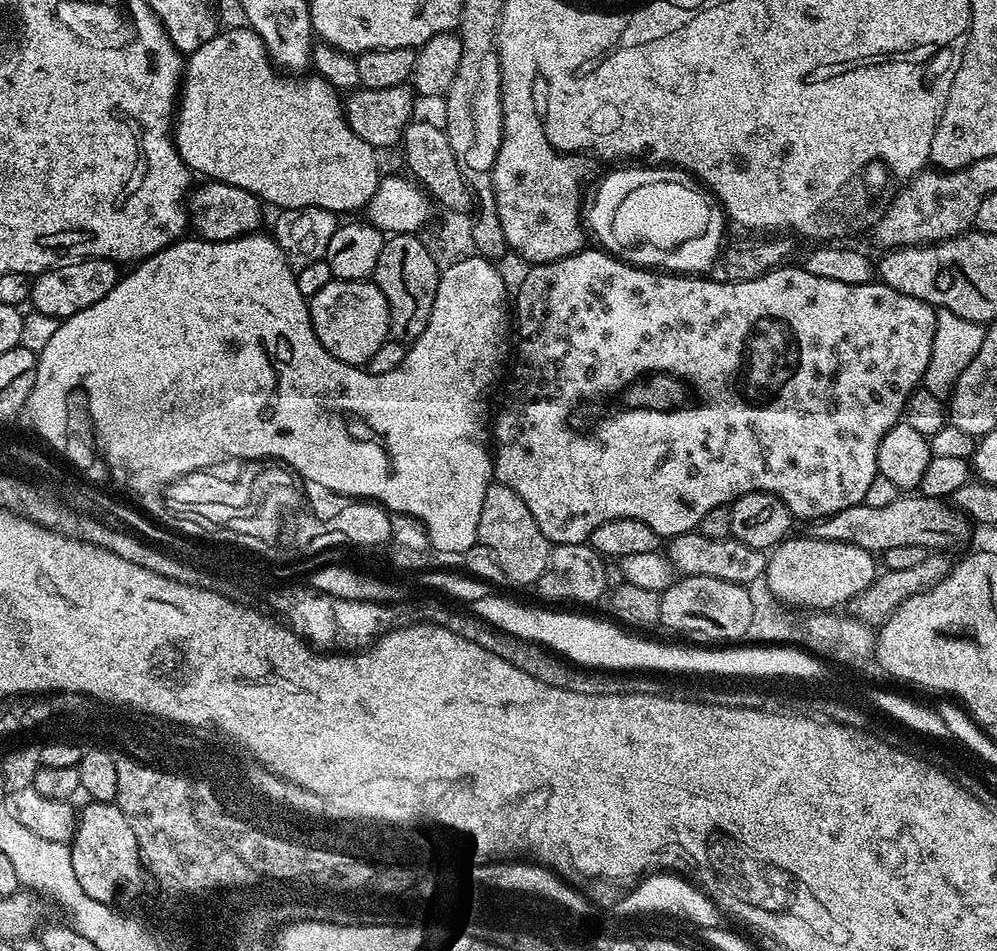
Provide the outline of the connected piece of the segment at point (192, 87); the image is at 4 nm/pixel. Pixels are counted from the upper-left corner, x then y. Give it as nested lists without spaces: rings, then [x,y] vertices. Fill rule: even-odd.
[[[247,26],[228,28],[217,31],[210,42],[206,42],[187,57],[182,73],[182,83],[178,93],[178,107],[174,112],[174,143],[176,152],[184,160],[185,166],[193,173],[201,172],[208,180],[220,180],[230,186],[238,186],[250,194],[254,194],[265,205],[273,204],[273,209],[286,208],[321,208],[337,214],[352,212],[355,208],[363,209],[370,202],[374,190],[380,184],[382,169],[376,161],[377,149],[371,148],[354,130],[350,130],[347,118],[342,111],[342,96],[339,91],[328,84],[323,77],[317,74],[281,74],[276,65],[268,56],[266,46],[257,32]]]

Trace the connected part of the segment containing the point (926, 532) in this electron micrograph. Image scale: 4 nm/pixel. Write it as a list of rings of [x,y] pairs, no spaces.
[[[902,494],[887,506],[866,506],[862,503],[858,506],[850,506],[846,510],[838,510],[838,514],[833,516],[823,516],[821,520],[811,525],[810,532],[818,540],[846,542],[850,546],[858,546],[873,554],[882,554],[894,546],[922,546],[926,550],[956,548],[967,538],[968,527],[970,527],[968,517],[963,512],[956,511],[949,503],[919,494]]]

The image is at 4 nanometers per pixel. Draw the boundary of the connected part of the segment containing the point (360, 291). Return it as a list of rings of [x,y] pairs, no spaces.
[[[332,279],[308,300],[308,313],[314,334],[318,334],[318,342],[322,342],[322,346],[326,346],[334,358],[347,364],[367,365],[368,359],[378,351],[378,346],[390,338],[388,303],[382,290],[378,290],[371,279]]]

